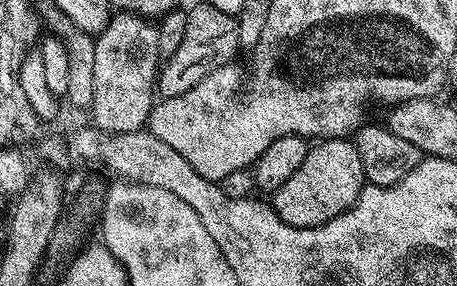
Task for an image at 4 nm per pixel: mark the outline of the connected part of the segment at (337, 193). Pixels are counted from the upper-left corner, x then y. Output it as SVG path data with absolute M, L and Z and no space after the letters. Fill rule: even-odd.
M348 138L320 140L309 149L298 172L271 195L270 205L286 224L298 228L321 226L349 210L365 185L362 156L358 156L355 141Z

